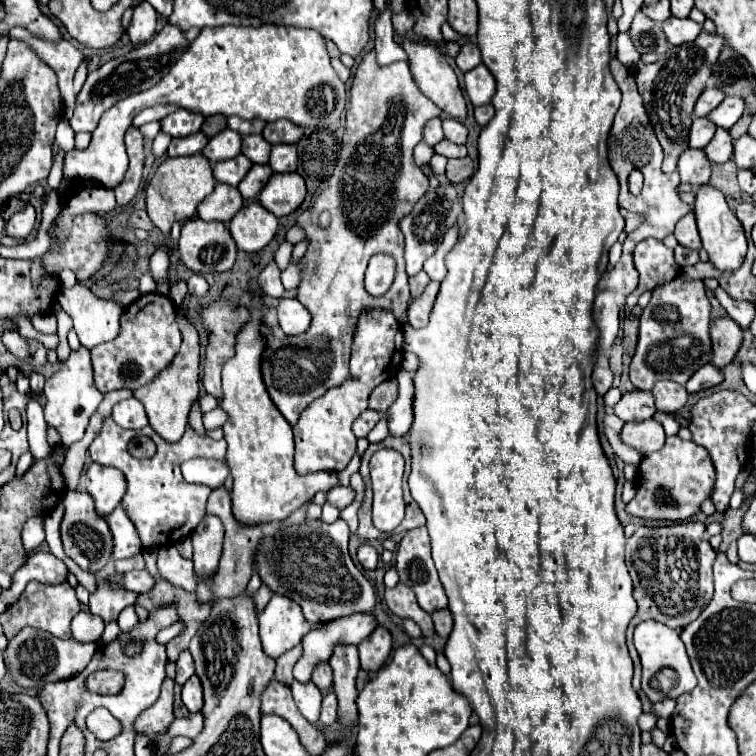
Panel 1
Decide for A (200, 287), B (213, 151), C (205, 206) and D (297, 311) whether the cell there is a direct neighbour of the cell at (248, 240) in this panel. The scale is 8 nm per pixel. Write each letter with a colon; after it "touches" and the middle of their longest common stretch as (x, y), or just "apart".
A: apart
B: apart
C: touches (237, 212)
D: apart

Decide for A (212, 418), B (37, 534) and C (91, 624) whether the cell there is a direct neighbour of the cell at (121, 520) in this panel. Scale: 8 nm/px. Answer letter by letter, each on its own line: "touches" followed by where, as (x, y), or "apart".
A: apart
B: apart
C: apart

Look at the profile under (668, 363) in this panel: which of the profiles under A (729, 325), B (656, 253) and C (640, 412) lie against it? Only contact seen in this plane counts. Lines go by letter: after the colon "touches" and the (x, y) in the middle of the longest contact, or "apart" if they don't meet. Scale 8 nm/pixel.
A: touches (711, 341)
B: touches (664, 283)
C: touches (643, 389)

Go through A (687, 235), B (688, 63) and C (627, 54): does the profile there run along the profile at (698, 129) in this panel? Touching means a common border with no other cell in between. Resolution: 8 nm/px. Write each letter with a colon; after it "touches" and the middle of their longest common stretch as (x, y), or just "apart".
A: apart
B: touches (689, 131)
C: apart

